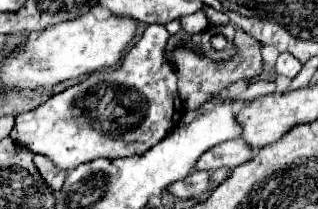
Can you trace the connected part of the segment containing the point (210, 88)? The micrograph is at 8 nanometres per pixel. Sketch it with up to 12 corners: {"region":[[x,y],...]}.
{"region":[[236,32],[238,54],[212,62],[174,52],[178,92],[198,110],[228,84],[262,72],[260,42]]}

